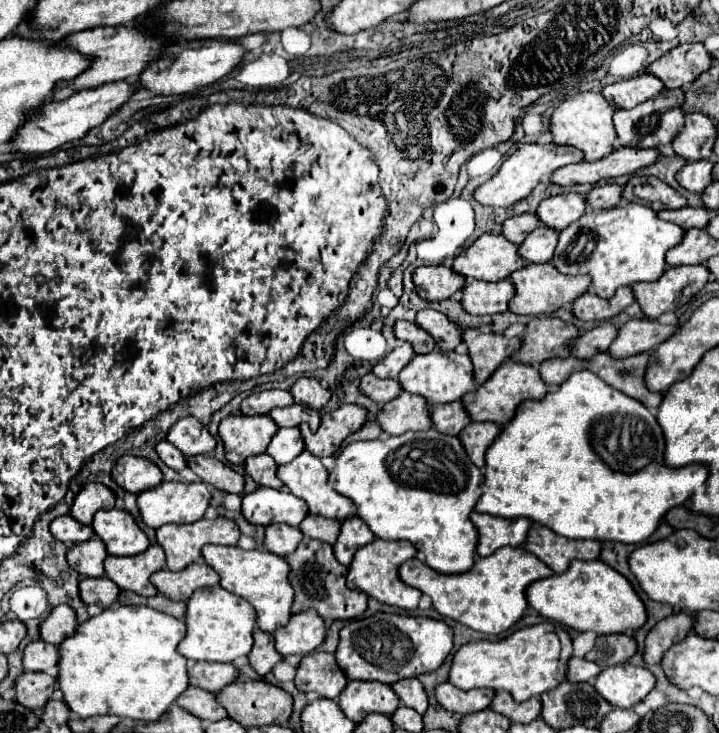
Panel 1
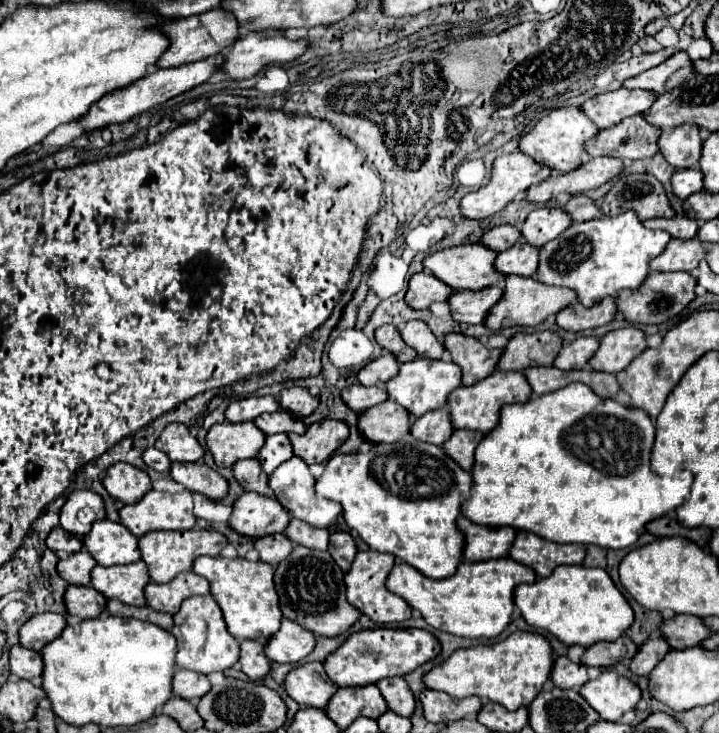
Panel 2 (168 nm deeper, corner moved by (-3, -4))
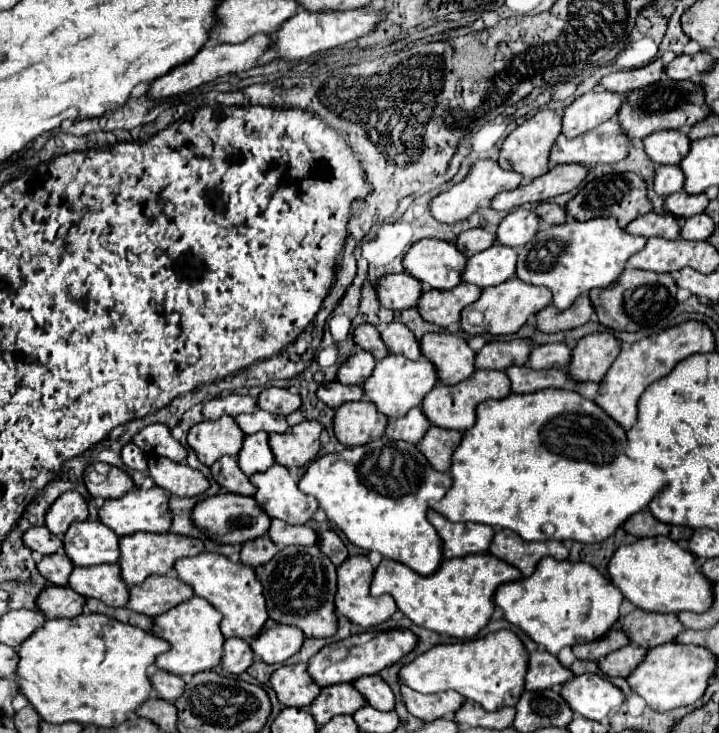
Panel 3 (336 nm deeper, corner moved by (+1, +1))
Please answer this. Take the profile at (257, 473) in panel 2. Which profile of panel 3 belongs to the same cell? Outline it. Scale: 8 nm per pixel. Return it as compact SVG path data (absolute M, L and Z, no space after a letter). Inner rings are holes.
M222 456L210 466L212 478L230 494L240 494L240 496L254 496L254 486L250 486L250 480L242 470L238 470L236 458L232 456Z

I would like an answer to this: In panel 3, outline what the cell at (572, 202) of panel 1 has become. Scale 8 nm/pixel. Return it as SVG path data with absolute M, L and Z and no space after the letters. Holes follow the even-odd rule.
M516 208L508 212L506 218L500 222L496 230L496 242L510 248L524 246L526 242L530 242L530 238L534 238L538 228L540 228L540 222L538 218L534 218L532 210Z

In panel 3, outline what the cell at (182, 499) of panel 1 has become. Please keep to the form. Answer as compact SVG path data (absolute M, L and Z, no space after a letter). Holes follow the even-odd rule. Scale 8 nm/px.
M150 488L150 490L130 490L122 498L106 500L98 510L98 518L104 526L114 530L118 536L128 536L136 532L168 532L172 516L168 512L168 494L166 490Z

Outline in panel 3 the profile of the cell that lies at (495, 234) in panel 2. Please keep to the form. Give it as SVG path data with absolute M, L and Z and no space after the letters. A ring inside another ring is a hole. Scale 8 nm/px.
M472 228L472 230L468 230L468 232L458 234L458 238L454 240L454 246L456 246L464 256L478 254L478 252L486 250L490 244L494 244L494 234L486 232L484 228Z

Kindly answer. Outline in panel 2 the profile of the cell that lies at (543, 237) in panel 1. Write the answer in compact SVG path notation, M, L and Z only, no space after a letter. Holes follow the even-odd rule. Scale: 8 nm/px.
M520 239L520 243L516 243L514 247L502 251L494 265L504 275L530 277L538 271L538 257L540 257L540 249Z

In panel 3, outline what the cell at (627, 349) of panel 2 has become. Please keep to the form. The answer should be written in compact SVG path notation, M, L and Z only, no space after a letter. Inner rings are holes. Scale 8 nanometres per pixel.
M594 332L578 340L568 364L568 376L576 382L600 382L614 358L620 354L620 342L610 332Z

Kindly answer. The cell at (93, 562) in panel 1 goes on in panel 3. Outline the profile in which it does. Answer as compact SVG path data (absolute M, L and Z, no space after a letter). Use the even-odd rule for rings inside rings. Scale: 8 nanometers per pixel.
M60 550L60 552L54 552L50 556L44 556L38 564L36 564L38 572L46 578L48 584L54 584L54 586L66 586L68 582L68 576L70 572L74 570L74 564L68 562L66 554Z

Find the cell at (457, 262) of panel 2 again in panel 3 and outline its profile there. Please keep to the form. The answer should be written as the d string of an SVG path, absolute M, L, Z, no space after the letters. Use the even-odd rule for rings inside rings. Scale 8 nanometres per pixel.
M420 240L402 258L404 272L436 290L450 290L460 284L458 274L466 266L466 256L452 242Z

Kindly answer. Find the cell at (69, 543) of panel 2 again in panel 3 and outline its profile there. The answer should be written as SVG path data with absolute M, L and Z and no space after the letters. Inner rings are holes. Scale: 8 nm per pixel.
M32 526L30 530L26 530L22 534L22 544L32 552L40 552L40 554L54 554L62 548L62 540L50 534L44 526L38 526L38 528Z

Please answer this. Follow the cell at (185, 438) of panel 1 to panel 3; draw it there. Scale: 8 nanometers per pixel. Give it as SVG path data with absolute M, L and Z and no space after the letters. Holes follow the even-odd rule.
M150 424L142 428L132 438L132 444L136 444L148 456L164 456L164 458L170 458L172 462L186 460L186 450L178 444L178 440L172 438L170 428L164 424Z

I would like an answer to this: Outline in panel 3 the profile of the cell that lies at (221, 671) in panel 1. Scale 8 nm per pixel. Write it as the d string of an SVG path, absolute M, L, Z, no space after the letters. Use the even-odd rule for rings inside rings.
M164 670L152 672L150 682L152 682L152 688L158 692L158 698L168 700L168 702L174 702L182 694L182 690L184 690L182 678L174 676L174 674L168 674Z

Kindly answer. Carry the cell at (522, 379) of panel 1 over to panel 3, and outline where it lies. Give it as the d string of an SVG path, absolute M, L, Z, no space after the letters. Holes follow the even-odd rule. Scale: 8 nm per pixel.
M476 370L470 378L448 386L448 384L436 384L422 400L422 414L428 418L430 424L438 428L458 430L464 432L474 424L474 406L478 402L490 400L490 398L506 398L510 394L510 380L506 378L506 372L498 370Z

